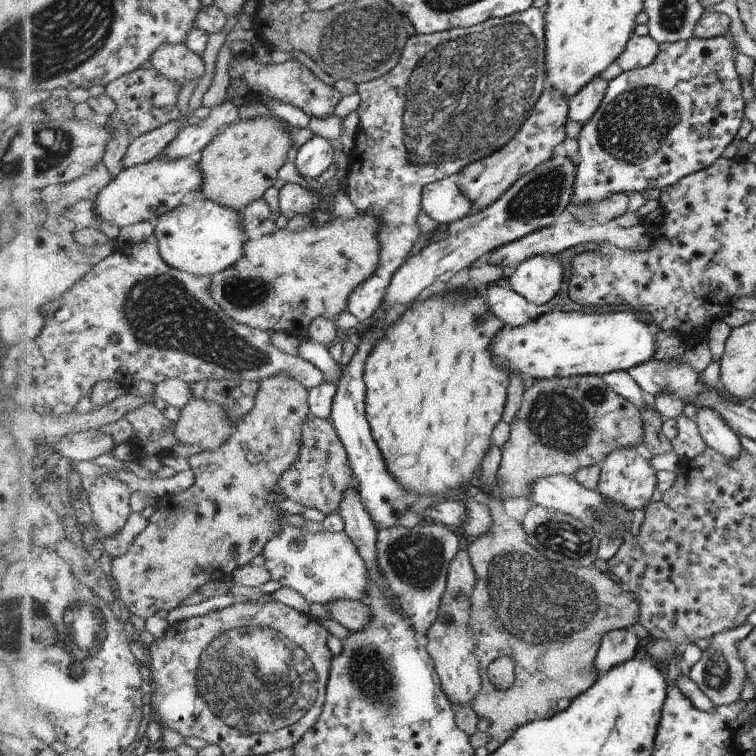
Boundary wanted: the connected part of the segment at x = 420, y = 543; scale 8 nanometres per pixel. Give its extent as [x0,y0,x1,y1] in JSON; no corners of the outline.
[377,521,460,634]

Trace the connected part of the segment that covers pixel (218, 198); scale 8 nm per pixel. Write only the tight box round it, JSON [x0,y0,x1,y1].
[199,116,293,213]

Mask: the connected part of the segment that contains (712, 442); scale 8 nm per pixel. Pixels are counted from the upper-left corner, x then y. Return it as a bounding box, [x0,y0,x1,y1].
[696,407,743,459]

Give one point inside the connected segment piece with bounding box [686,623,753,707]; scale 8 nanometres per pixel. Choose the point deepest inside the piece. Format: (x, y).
(720, 673)

